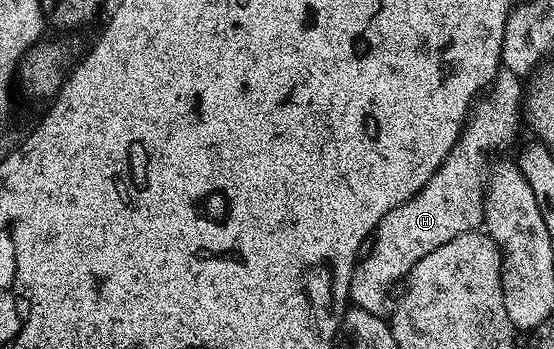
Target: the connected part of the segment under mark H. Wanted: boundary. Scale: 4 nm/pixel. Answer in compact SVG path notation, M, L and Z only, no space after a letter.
M501 66L492 78L491 87L475 100L456 144L440 168L432 174L430 181L426 181L423 189L410 197L410 201L390 209L390 213L386 213L386 217L382 217L376 227L371 240L372 248L370 243L353 269L350 281L350 290L359 300L362 309L383 316L389 306L386 293L396 282L399 284L406 280L410 269L414 269L414 265L418 265L426 253L434 253L438 245L446 245L446 241L454 241L454 237L477 230L483 224L484 189L488 185L490 170L488 151L515 137L520 123L522 127L521 107L521 76Z

